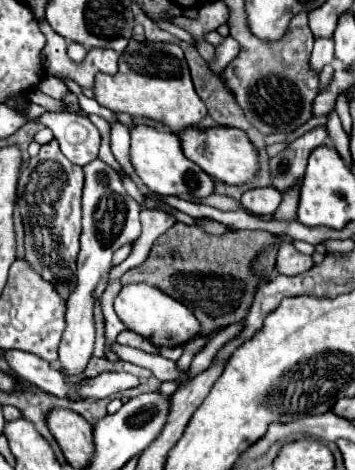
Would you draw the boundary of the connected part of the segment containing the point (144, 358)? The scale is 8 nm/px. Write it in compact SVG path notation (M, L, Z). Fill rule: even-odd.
M115 343L111 347L119 359L123 361L131 361L135 365L141 365L145 369L149 369L155 377L159 377L161 381L169 381L169 379L181 379L183 375L175 369L175 361L169 361L165 359L161 353L145 353L145 351L139 351L139 349L133 349L133 347L123 347L119 343Z

